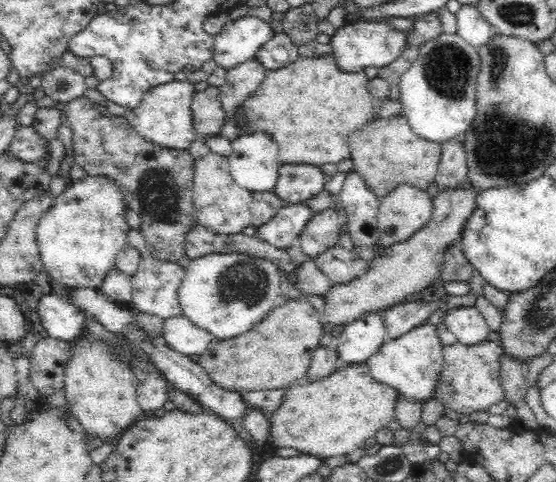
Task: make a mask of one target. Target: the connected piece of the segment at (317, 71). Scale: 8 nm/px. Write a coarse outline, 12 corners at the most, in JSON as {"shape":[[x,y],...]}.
{"shape":[[332,53],[266,71],[232,118],[283,164],[337,164],[379,118]]}

